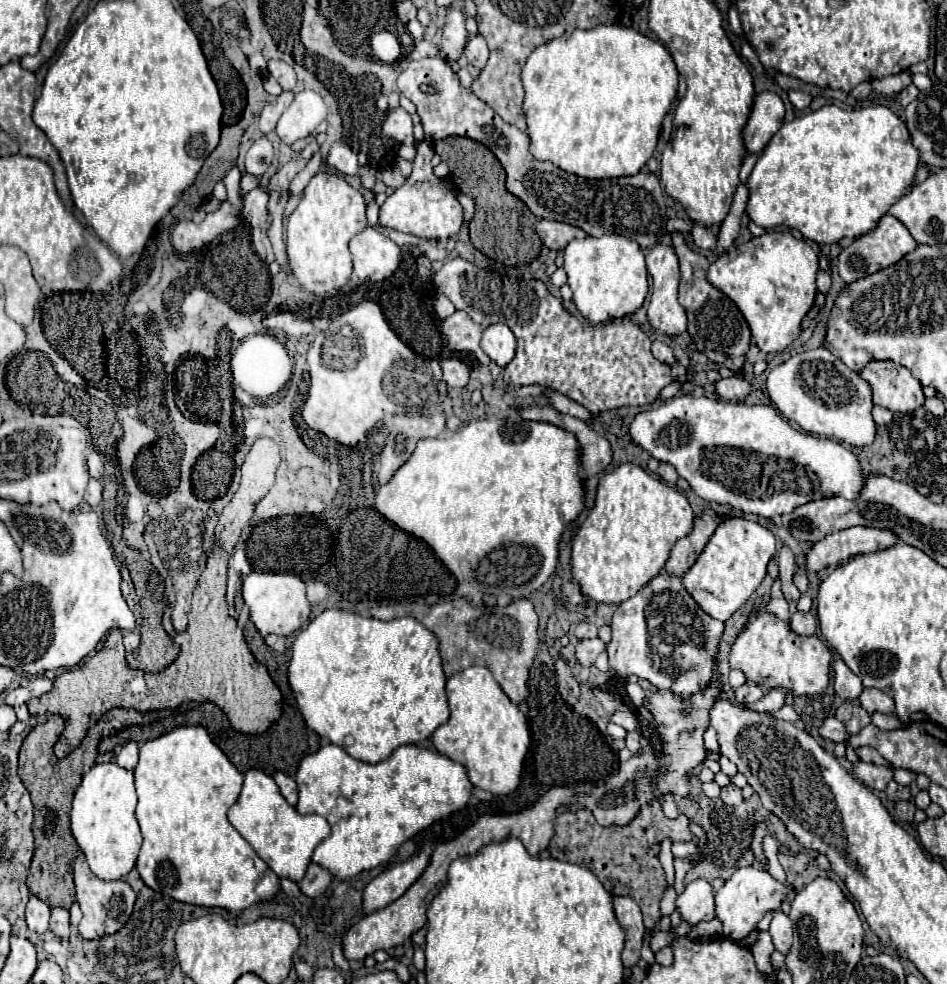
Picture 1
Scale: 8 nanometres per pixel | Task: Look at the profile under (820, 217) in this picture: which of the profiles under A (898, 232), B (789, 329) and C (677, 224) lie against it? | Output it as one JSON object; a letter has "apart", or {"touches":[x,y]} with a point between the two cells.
{"A":{"touches":[873,228]},"B":{"touches":[778,228]},"C":"apart"}

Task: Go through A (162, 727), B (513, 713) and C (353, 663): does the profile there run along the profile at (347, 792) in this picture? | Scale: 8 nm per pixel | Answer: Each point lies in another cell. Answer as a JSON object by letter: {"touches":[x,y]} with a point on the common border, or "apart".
{"A":{"touches":[304,757]},"B":{"touches":[459,763]},"C":{"touches":[368,762]}}

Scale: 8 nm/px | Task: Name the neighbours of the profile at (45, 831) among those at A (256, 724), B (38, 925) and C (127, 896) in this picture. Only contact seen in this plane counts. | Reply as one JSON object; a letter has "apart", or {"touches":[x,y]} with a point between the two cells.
{"A":{"touches":[62,732]},"B":{"touches":[42,900]},"C":{"touches":[73,876]}}

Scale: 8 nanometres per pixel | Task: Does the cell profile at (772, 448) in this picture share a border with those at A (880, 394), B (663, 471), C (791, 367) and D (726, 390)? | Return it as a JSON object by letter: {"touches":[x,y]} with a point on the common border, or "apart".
{"A":"apart","B":{"touches":[667,462]},"C":{"touches":[828,437]},"D":{"touches":[729,400]}}

